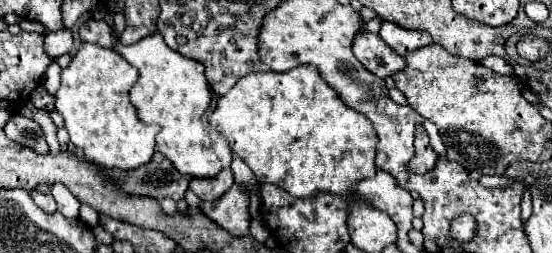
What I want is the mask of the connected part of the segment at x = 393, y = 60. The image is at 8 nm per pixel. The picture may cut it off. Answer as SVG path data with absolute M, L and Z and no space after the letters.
M362 31L360 35L354 37L352 51L356 59L380 79L394 75L406 65L404 57L400 57L398 53L392 53L392 49L388 49L388 45L382 41L380 35L374 35L370 31Z

